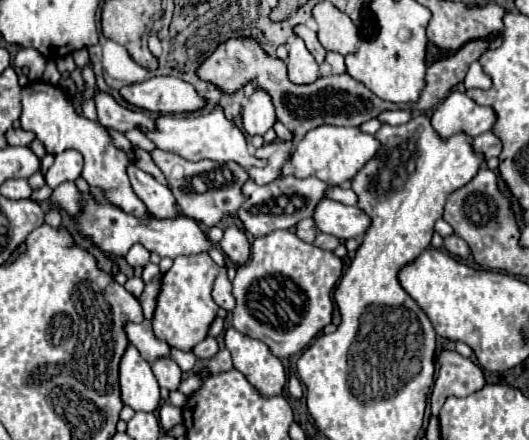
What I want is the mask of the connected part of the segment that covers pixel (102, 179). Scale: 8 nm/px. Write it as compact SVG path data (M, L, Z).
M36 81L28 83L22 89L22 129L32 131L36 139L44 145L46 153L58 155L64 149L76 149L84 157L84 171L82 177L90 187L96 187L104 193L108 203L120 207L122 211L142 217L148 215L146 205L132 193L128 175L126 175L126 165L130 163L128 157L116 149L106 133L106 129L82 115L74 115L74 109L70 107L70 97L56 85Z

